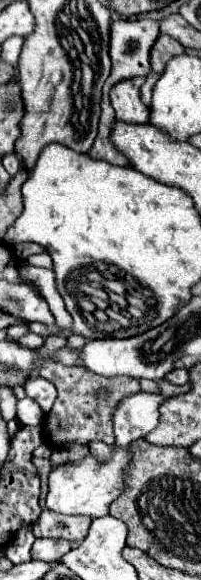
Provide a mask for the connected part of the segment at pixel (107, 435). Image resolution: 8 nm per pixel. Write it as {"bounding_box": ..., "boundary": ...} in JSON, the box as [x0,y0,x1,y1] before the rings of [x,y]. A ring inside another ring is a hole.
{"bounding_box":[40,363,140,449],"boundary":[[[48,363],[44,369],[40,369],[40,375],[48,381],[52,381],[58,389],[58,397],[54,401],[54,407],[50,409],[42,437],[44,443],[52,449],[62,449],[70,443],[80,443],[88,445],[92,441],[104,441],[108,445],[114,443],[114,431],[110,423],[112,407],[120,397],[126,397],[128,393],[140,391],[138,379],[132,377],[100,377],[84,367],[66,367],[66,365],[56,365]],[[100,391],[106,391],[100,395]]]}

